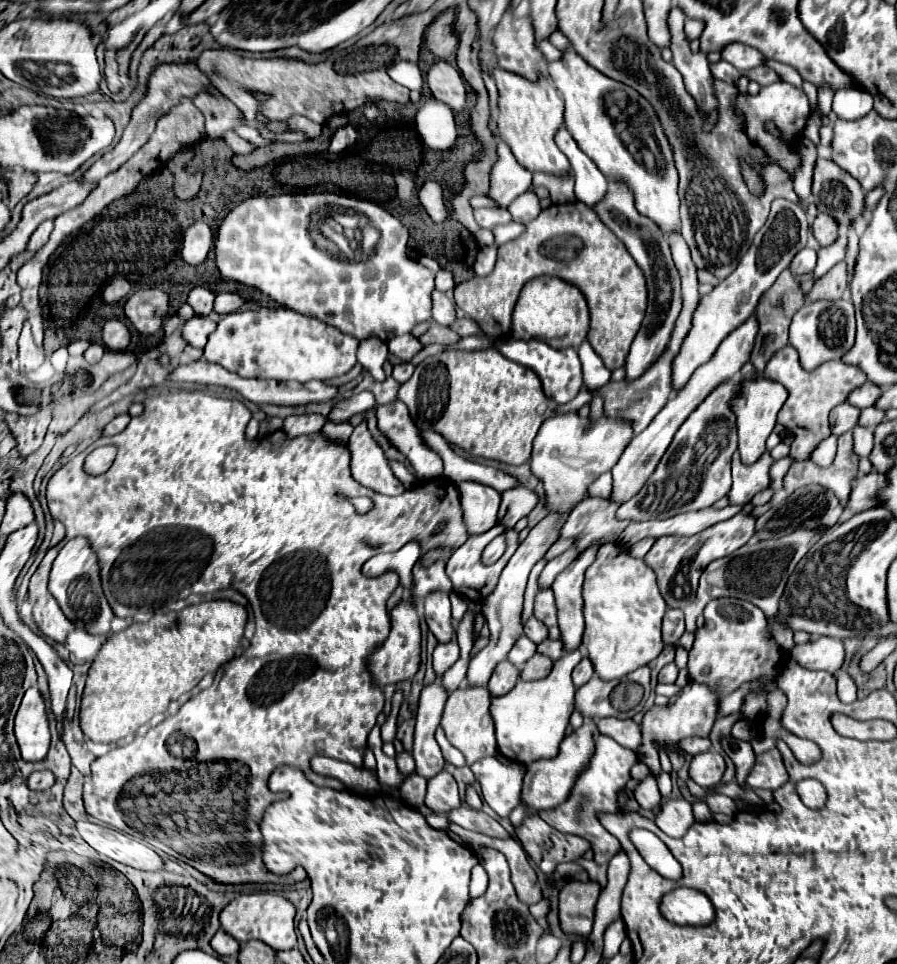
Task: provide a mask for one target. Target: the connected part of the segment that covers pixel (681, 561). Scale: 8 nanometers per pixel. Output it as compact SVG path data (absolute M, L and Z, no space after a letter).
M735 514L733 518L727 518L695 536L661 536L655 540L653 548L645 556L645 564L653 568L657 576L657 586L661 590L663 600L669 608L685 608L691 604L691 600L697 594L699 576L701 572L717 558L723 558L735 548L741 548L749 542L749 538L755 534L755 518L751 514Z

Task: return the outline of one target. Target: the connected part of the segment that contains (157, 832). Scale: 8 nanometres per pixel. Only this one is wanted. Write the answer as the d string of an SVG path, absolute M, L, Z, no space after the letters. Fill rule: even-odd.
M177 392L177 394L165 394L165 396L151 396L151 398L147 398L145 402L145 412L141 414L141 416L137 416L137 418L133 418L131 422L129 422L129 426L121 432L121 434L117 434L117 436L111 436L111 438L107 438L107 436L101 436L97 442L93 442L85 452L81 452L79 456L75 456L73 460L69 460L67 464L63 464L57 472L55 472L55 476L49 480L49 486L47 486L47 502L49 502L49 512L51 512L51 516L55 518L55 520L59 520L59 522L63 522L63 526L65 526L65 530L67 530L67 538L77 538L77 536L83 536L83 538L87 538L89 542L91 542L91 548L95 550L95 554L97 554L97 558L99 558L99 568L101 568L101 584L103 584L103 592L105 592L105 598L107 598L107 602L111 604L111 608L113 608L113 612L119 616L119 618L133 618L135 614L139 614L139 612L143 612L143 614L153 614L153 612L157 612L157 610L163 610L167 604L171 604L171 602L175 602L175 600L179 600L179 598L187 598L187 596L191 596L191 594L199 594L199 596L205 596L205 594L209 594L209 592L215 592L215 590L219 590L219 588L229 588L229 582L233 584L233 588L237 588L241 594L245 594L247 596L247 600L249 600L249 604L253 606L253 614L255 614L255 626L257 626L257 630L255 630L255 636L253 636L253 640L251 640L251 644L249 644L249 648L241 654L241 656L237 656L235 660L231 660L231 662L227 662L225 666L221 666L219 670L217 670L217 674L215 674L215 682L213 682L213 686L211 688L207 688L207 690L203 690L201 694L197 694L197 696L193 696L191 700L187 700L183 706L181 706L181 710L179 710L179 714L177 716L169 716L169 718L165 718L161 724L157 724L155 728L151 728L147 734L143 734L143 736L135 736L131 740L124 741L120 746L117 744L103 744L101 742L93 742L93 740L87 740L89 751L95 756L95 760L93 764L91 764L91 778L85 782L85 788L83 788L83 802L85 802L85 810L93 816L93 818L97 818L97 820L101 820L101 822L105 822L105 824L109 824L109 826L113 826L113 828L117 828L117 830L121 830L121 832L127 832L127 834L131 834L131 836L141 836L141 838L151 838L151 844L157 848L157 850L163 850L163 852L167 852L169 856L173 856L173 858L177 858L177 860L181 860L181 862L185 862L185 864L189 864L189 866L193 866L195 870L199 870L201 874L205 874L205 876L209 876L213 882L217 882L217 884L233 884L233 886L237 886L237 884L247 884L247 882L273 882L273 884L297 884L297 882L301 882L301 880L305 880L307 876L275 876L275 874L271 874L267 868L265 868L265 864L263 864L263 860L261 860L261 832L259 832L259 822L261 822L261 818L263 818L263 812L265 812L265 808L271 804L271 802L275 802L275 800L279 800L281 796L279 794L275 794L275 792L271 792L269 788L267 788L267 780L269 780L269 776L271 776L271 772L277 768L277 766L281 766L281 764L291 764L291 766L295 766L295 768L299 768L299 770L303 770L303 774L315 784L315 786L325 786L325 788L333 788L333 790L345 790L347 786L343 784L343 782L339 782L339 780L335 780L335 778L327 778L327 776L319 776L319 774L315 774L311 768L309 768L309 760L313 758L313 756L329 756L329 758L337 758L337 760L343 760L343 762L349 762L349 764L353 764L353 766L357 766L357 768L361 768L363 766L363 754L365 754L365 748L367 748L367 736L369 736L369 732L371 732L371 728L375 726L375 722L377 722L377 716L379 716L379 712L383 710L383 704L385 704L385 694L383 694L383 688L379 688L375 682L373 682L373 676L371 676L371 672L367 670L367 658L387 640L387 636L389 636L389 630L391 630L391 624L389 624L389 614L387 614L387 600L389 600L389 596L393 594L393 590L397 588L397 584L399 584L399 576L395 574L395 572L387 572L387 574L383 574L383 576L377 576L377 578L367 578L363 572L361 572L361 566L371 558L371 556L375 556L375 554L381 554L381 552L397 552L401 546L405 546L407 542L419 542L419 546L421 546L421 556L423 554L427 554L427 552L431 552L431 550L437 550L437 548L451 548L451 552L453 550L457 550L459 546L463 546L465 544L465 540L469 538L469 534L467 534L467 530L465 530L465 524L463 524L463 510L461 510L461 504L459 504L459 490L457 490L457 484L453 482L453 486L451 486L451 478L447 478L447 476L439 476L437 480L421 480L421 482L417 482L413 488L409 488L409 490L405 490L401 496L383 496L383 494L379 494L379 492L375 492L375 490L371 490L371 488L365 488L365 486L361 486L353 476L351 476L351 466L349 466L349 462L351 462L351 452L349 452L349 448L347 446L343 446L343 444L335 444L335 442L331 442L321 430L319 432L313 432L313 434L305 434L305 436L297 436L297 438L289 438L283 430L277 430L274 433L265 436L263 438L257 438L256 440L247 440L245 438L245 426L247 426L249 422L249 418L251 418L251 412L239 402L239 400L227 400L227 398L215 398L215 396L209 396L209 394L203 394L203 392ZM105 444L113 444L113 446L117 446L117 456L115 456L115 460L113 460L113 464L111 464L111 468L105 472L105 474L99 474L99 476L91 476L91 474L87 474L85 470L83 470L83 462L85 462L85 456L89 454L89 452L93 452L95 448L99 448L99 446L105 446ZM355 496L369 496L369 498L373 498L373 502L375 502L375 508L369 512L369 514L357 514L355 512L355 508L353 508L353 504L349 502L349 498L355 498ZM439 520L447 520L447 528L445 528L445 532L441 532L439 536L433 536L433 528L439 524ZM281 560L285 560L285 566L273 566L273 564L277 564L277 562L281 562ZM187 740L191 740L193 744L195 744L195 750L187 750ZM211 762L241 762L241 764L245 764L245 766L239 766L239 778L237 778L237 784L225 784L225 790L221 790L221 800L219 802L211 802L211 822L209 822L209 826L207 824L199 824L199 832L191 832L189 830L189 826L185 826L185 824L173 824L173 828L163 828L163 826L137 826L137 820L133 820L131 816L127 816L127 800L125 800L125 796L123 796L123 792L125 792L125 786L127 786L127 782L133 782L133 784L137 784L137 788L147 788L147 792L155 792L155 784L165 784L167 786L167 778L169 778L169 784L195 784L197 780L187 780L185 782L185 778L187 776L179 776L179 772L177 770L189 770L189 768L195 768L197 764L201 764L201 766L211 766Z

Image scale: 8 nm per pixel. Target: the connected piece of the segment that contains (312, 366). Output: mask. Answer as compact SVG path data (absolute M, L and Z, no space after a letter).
M261 308L227 314L205 346L205 360L221 364L243 378L265 380L327 380L343 376L355 364L359 342L321 320L291 312L289 308Z

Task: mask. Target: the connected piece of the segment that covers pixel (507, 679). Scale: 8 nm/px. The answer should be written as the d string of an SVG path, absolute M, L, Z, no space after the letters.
M505 660L503 664L499 664L499 668L495 668L487 688L491 696L503 696L515 688L517 680L519 680L519 668L515 668L511 662Z

